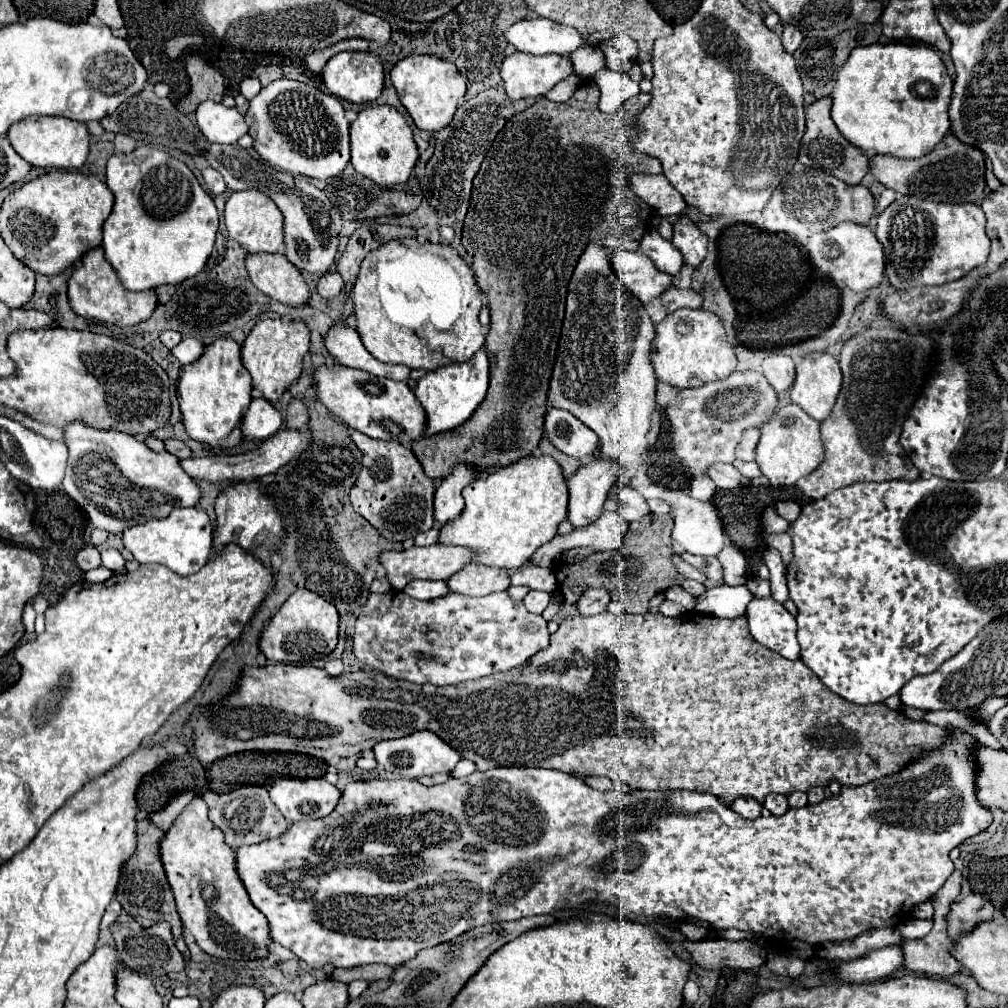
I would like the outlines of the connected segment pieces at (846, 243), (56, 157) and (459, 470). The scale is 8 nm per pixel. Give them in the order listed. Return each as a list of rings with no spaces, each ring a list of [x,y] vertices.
[[[851,222],[837,224],[835,228],[829,228],[823,234],[811,236],[807,250],[809,250],[809,258],[813,266],[821,274],[829,276],[837,286],[847,286],[855,292],[863,292],[863,290],[879,286],[883,280],[883,270],[885,270],[883,246],[875,238],[869,226],[851,224]]]
[[[29,116],[11,124],[7,138],[15,152],[31,166],[45,170],[79,170],[89,154],[89,132],[83,122],[51,116]]]
[[[459,464],[445,480],[439,482],[433,504],[433,518],[439,526],[455,520],[461,514],[464,508],[464,505],[461,505],[464,504],[463,488],[477,476],[479,474],[475,474],[467,464]]]

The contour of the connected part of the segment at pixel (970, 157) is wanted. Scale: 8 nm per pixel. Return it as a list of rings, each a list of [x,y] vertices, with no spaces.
[[[953,134],[945,136],[937,148],[933,148],[927,156],[915,158],[915,160],[903,160],[895,156],[883,156],[875,154],[869,162],[869,172],[877,182],[881,182],[885,188],[895,190],[901,196],[915,196],[935,202],[977,202],[983,198],[985,190],[985,158],[983,152],[975,146],[963,144]]]

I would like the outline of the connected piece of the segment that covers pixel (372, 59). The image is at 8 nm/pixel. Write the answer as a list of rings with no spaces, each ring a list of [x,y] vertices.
[[[341,52],[329,58],[329,62],[321,72],[321,78],[333,96],[355,104],[367,104],[367,102],[375,102],[377,96],[381,94],[385,72],[381,60],[373,52]]]

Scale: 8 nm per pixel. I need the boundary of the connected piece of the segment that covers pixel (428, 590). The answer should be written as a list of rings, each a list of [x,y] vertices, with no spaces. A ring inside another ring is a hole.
[[[413,580],[411,584],[407,584],[407,588],[403,588],[403,592],[417,598],[417,600],[433,600],[437,596],[445,596],[449,592],[449,588],[443,580],[439,580],[439,582]]]

